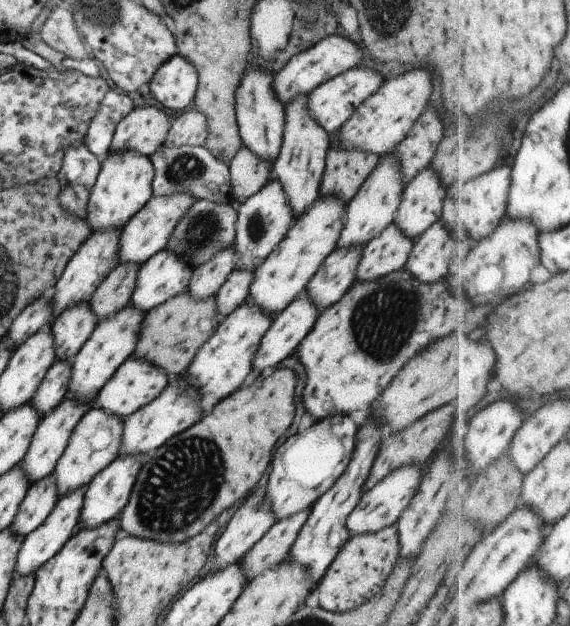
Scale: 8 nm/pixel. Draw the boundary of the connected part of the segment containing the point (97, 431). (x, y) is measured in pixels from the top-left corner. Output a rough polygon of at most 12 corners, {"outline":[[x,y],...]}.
{"outline":[[92,406],[53,468],[57,498],[119,455],[122,420]]}

